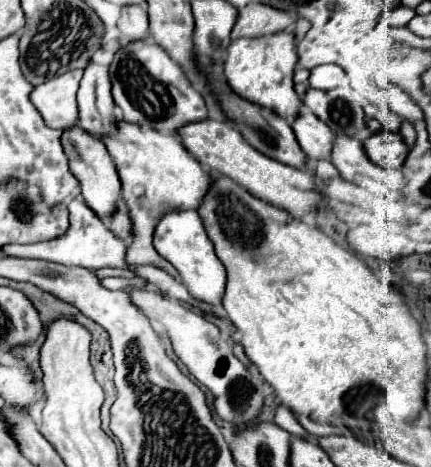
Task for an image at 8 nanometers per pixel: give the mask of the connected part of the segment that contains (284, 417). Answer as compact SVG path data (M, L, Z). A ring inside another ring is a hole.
M284 406L278 408L278 412L276 412L276 416L274 416L274 422L276 422L280 428L284 428L288 434L296 436L296 438L312 440L312 436L310 436L310 434L300 426L300 422L296 420L296 416L294 416L288 408L284 408Z

